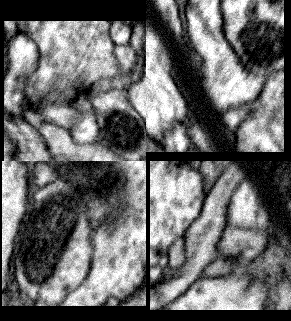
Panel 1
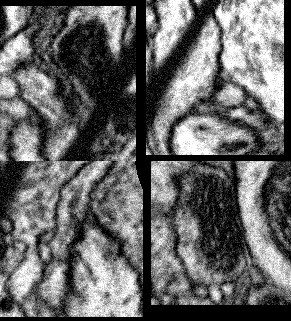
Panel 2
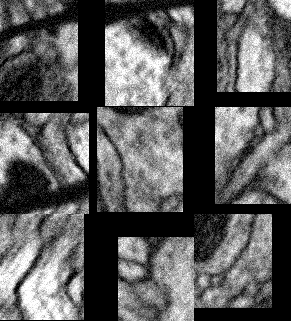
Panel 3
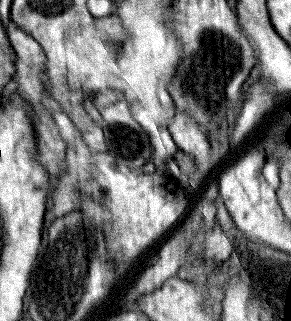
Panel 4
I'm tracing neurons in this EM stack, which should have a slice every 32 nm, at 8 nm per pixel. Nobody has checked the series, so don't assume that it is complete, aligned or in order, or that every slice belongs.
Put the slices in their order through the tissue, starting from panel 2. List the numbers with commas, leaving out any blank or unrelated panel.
2, 3, 4, 1

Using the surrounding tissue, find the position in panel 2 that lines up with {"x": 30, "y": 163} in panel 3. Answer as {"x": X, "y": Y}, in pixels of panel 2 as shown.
{"x": 83, "y": 26}

